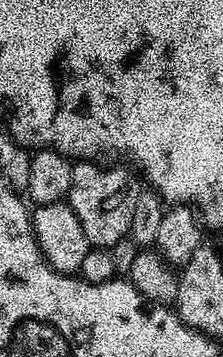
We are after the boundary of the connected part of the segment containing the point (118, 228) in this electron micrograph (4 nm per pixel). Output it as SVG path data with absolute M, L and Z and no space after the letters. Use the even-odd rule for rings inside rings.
M98 161L74 163L68 202L76 217L80 217L80 226L84 228L84 237L88 237L90 246L109 249L116 245L116 241L127 238L130 234L140 179L129 166L101 167L100 164Z

